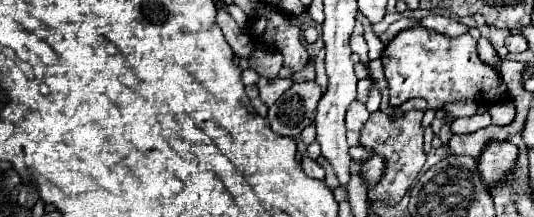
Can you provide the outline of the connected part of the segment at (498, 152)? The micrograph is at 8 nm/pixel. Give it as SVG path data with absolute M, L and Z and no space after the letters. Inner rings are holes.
M492 140L484 146L480 156L476 158L478 174L482 178L482 184L492 190L498 182L504 180L512 172L518 160L518 146L508 140Z

